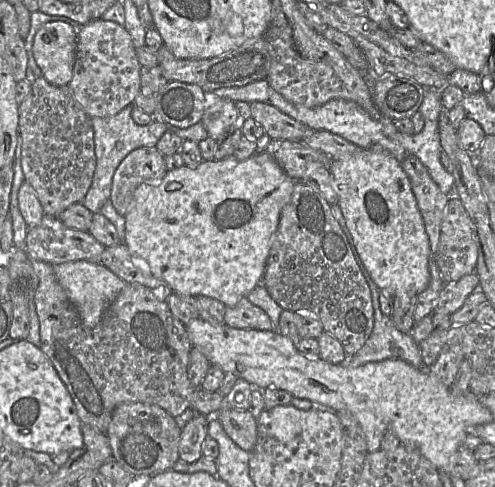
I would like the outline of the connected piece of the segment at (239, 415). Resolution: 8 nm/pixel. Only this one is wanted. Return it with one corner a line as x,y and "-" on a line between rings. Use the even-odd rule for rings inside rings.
220,408
217,416
212,418
217,418
227,435
240,448
247,452
254,449
257,440
257,421
248,410

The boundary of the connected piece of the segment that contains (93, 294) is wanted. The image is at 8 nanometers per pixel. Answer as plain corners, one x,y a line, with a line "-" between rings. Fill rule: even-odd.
85,260
55,264
52,267
60,285
77,308
87,328
94,328
100,323
107,308
127,284
105,266

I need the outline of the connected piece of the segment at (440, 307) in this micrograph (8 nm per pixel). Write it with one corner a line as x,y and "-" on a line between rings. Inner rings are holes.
476,273
463,276
457,281
446,282
434,309
437,314
453,315
479,284

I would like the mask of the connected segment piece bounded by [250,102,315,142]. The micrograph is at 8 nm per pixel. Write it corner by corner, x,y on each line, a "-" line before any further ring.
263,102
250,103
251,117
258,122
272,139
303,142
315,130
292,119
272,105

